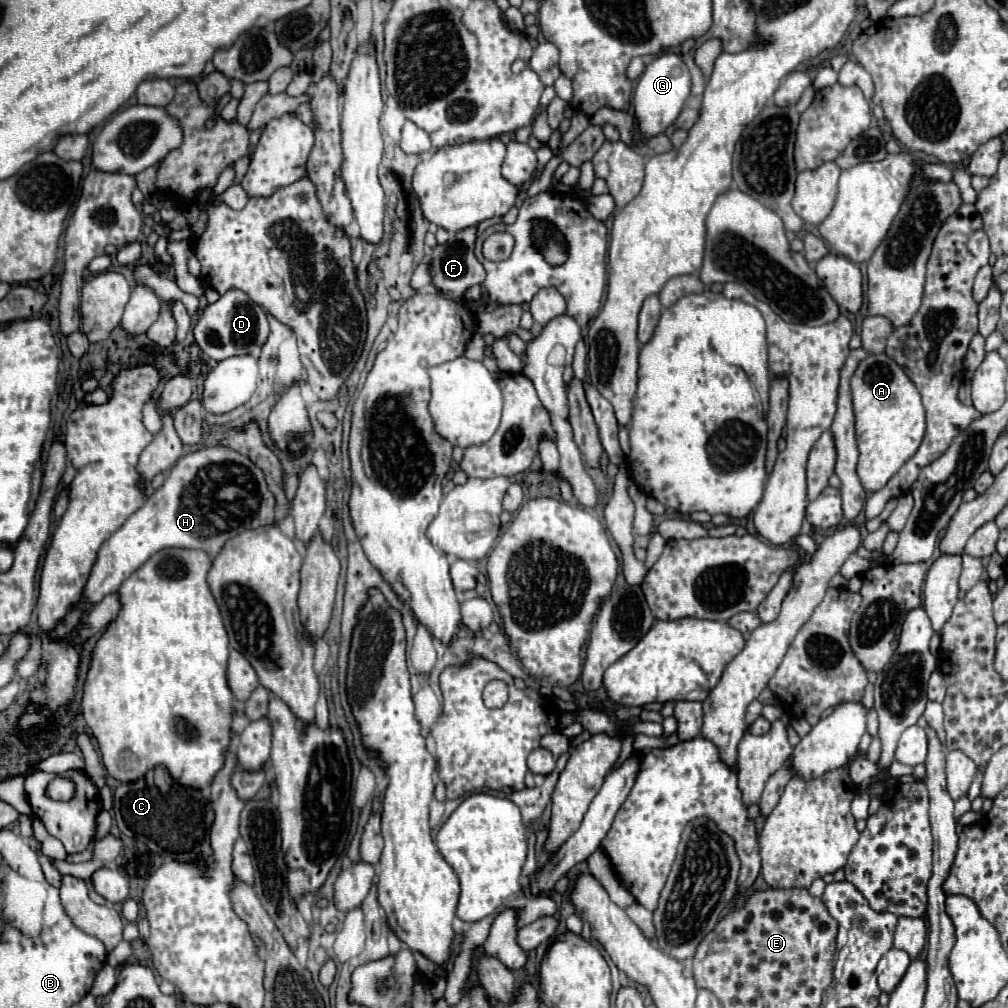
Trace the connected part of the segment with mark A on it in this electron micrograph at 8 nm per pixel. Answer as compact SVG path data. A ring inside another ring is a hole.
M869 354L851 378L855 430L859 446L857 476L867 492L881 490L915 454L925 434L925 410L915 384L887 354Z

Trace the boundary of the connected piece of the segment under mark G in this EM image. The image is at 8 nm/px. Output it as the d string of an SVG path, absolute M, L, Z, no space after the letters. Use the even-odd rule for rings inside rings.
M663 52L651 64L647 64L645 72L635 84L635 94L633 94L635 116L637 116L643 138L653 138L653 136L663 134L677 120L689 96L689 90L691 90L691 76L679 54Z

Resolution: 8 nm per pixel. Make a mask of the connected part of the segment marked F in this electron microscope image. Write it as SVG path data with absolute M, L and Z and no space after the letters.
M471 226L465 230L453 232L445 244L437 244L433 248L433 256L429 260L431 282L441 292L441 296L447 300L461 300L467 288L481 284L485 278L485 270L475 258L475 238L477 238L477 226Z

